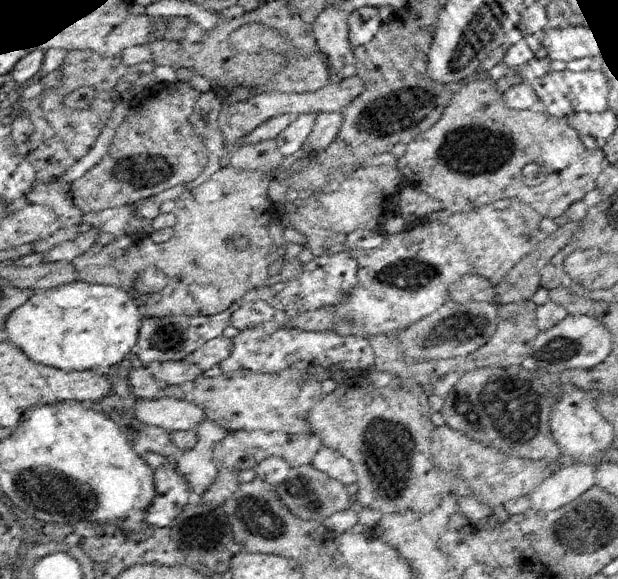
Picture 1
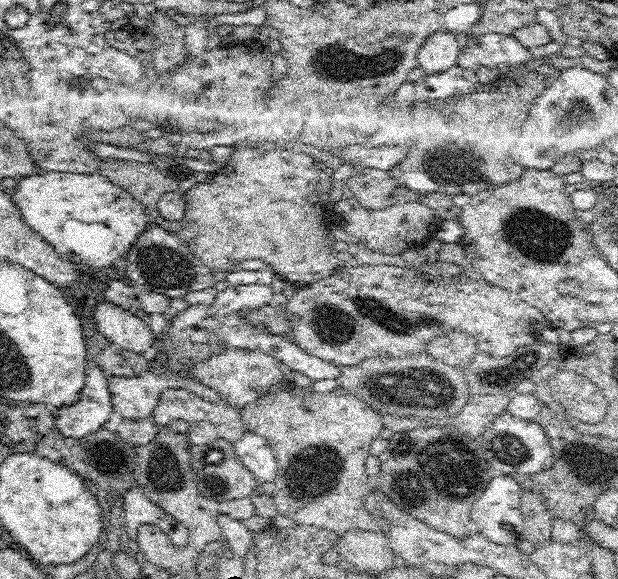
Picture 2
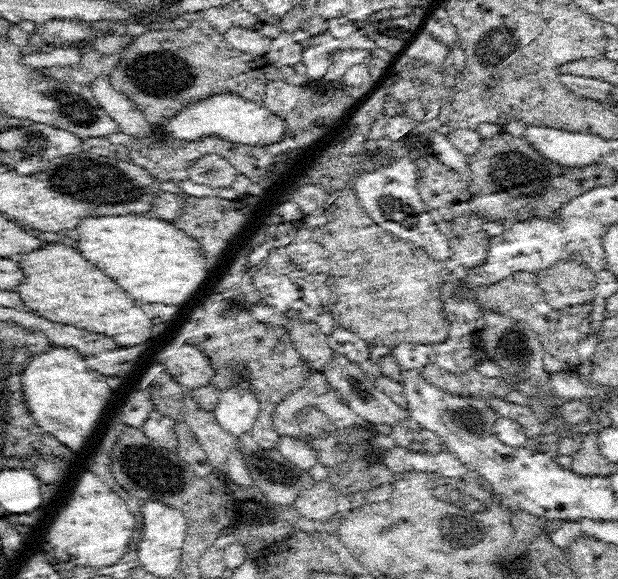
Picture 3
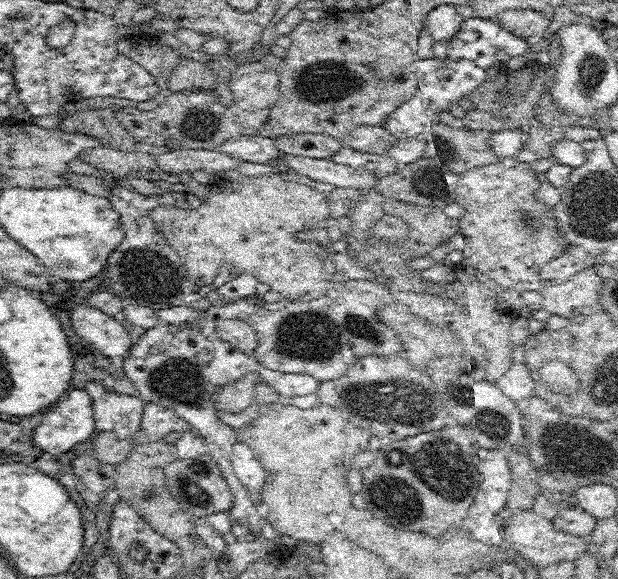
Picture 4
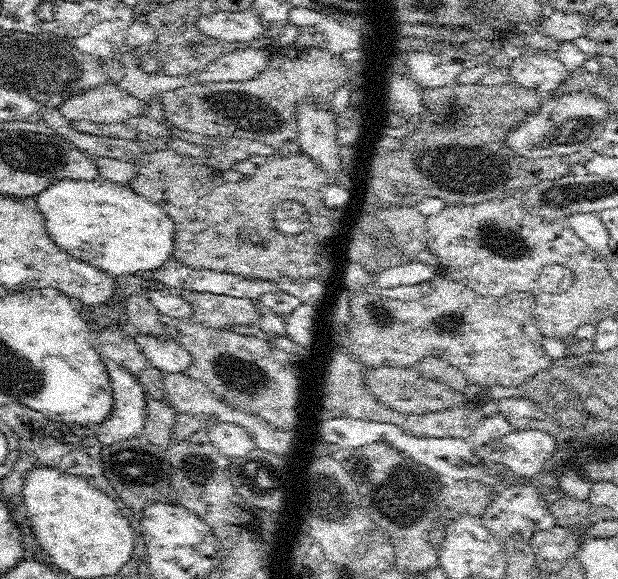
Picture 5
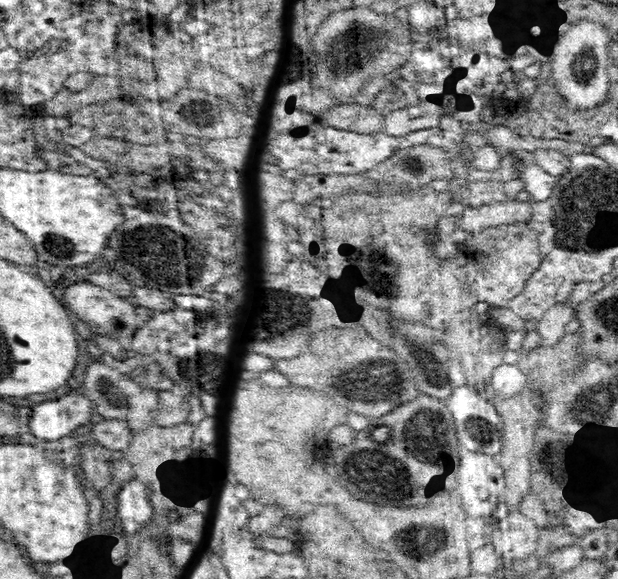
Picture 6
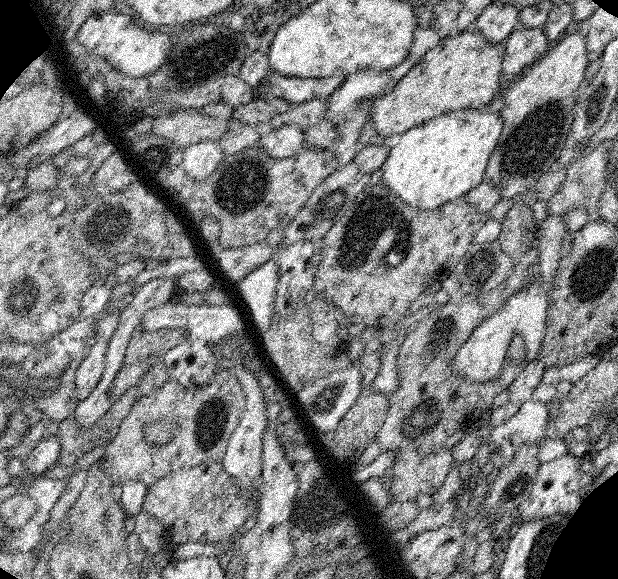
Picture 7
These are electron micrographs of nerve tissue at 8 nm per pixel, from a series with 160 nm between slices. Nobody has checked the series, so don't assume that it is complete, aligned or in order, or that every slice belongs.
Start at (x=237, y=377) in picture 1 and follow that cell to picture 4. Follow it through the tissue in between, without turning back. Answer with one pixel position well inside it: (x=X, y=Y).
(x=235, y=397)

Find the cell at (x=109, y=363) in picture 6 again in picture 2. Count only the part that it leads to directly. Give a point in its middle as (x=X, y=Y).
(x=135, y=398)

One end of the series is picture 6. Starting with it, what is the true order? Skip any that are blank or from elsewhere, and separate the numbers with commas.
6, 4, 2, 1, 5, 7, 3

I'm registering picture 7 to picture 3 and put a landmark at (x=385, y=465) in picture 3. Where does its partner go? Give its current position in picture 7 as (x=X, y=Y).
(x=114, y=256)

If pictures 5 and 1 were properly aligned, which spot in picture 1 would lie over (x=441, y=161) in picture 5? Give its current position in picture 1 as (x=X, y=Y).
(x=393, y=109)

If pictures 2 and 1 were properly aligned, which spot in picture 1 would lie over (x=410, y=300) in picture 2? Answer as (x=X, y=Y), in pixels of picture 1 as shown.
(x=395, y=259)

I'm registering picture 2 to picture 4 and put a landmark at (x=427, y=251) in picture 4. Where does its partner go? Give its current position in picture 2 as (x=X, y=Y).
(x=435, y=235)

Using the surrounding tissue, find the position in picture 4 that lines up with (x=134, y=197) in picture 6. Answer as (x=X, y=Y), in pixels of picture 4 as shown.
(x=121, y=210)

